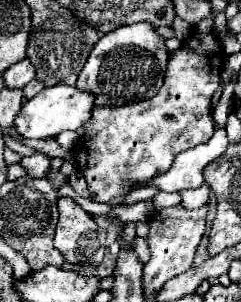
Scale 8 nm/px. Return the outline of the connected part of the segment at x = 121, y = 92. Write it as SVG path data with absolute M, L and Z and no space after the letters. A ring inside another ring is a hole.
M132 23L122 29L114 29L98 39L94 45L80 77L78 87L96 93L96 105L120 107L136 101L154 97L164 79L170 53L164 45L164 39L148 23Z

